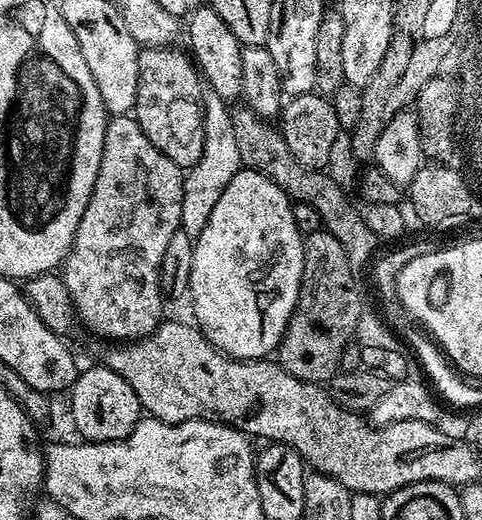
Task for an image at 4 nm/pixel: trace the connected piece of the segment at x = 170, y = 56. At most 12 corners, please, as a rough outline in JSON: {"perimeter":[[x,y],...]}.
{"perimeter":[[140,48],[134,115],[181,170],[202,158],[202,77]]}

